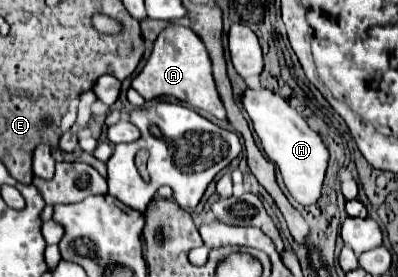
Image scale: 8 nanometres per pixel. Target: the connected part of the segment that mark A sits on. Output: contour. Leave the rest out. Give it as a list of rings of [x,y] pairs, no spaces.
[[[168,25],[158,39],[154,41],[154,51],[144,65],[144,69],[134,77],[132,87],[146,99],[158,99],[158,97],[174,97],[180,103],[186,103],[188,107],[214,115],[216,119],[226,119],[224,103],[218,95],[214,77],[212,77],[212,61],[210,55],[202,43],[202,39],[190,29],[182,25]]]

